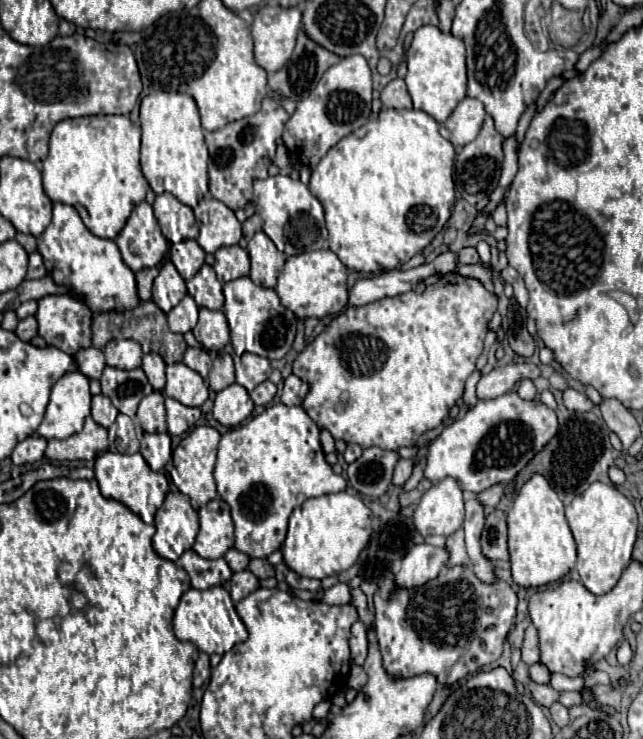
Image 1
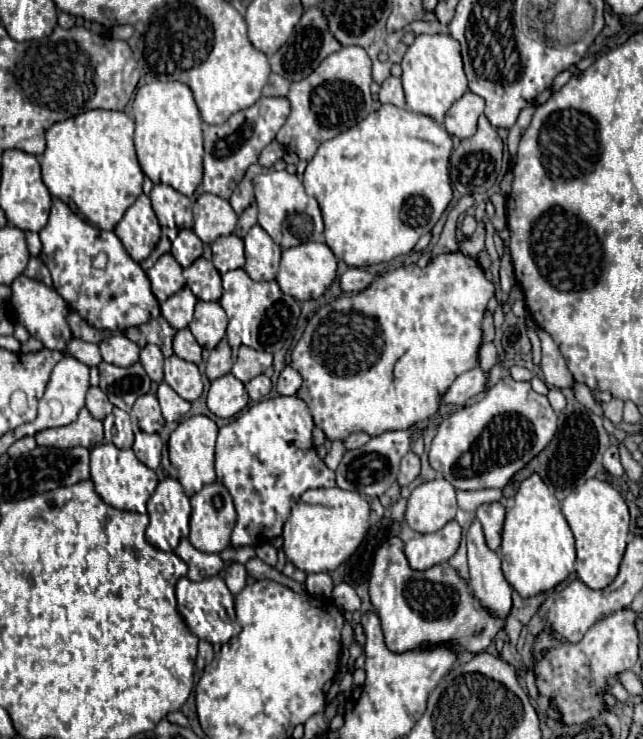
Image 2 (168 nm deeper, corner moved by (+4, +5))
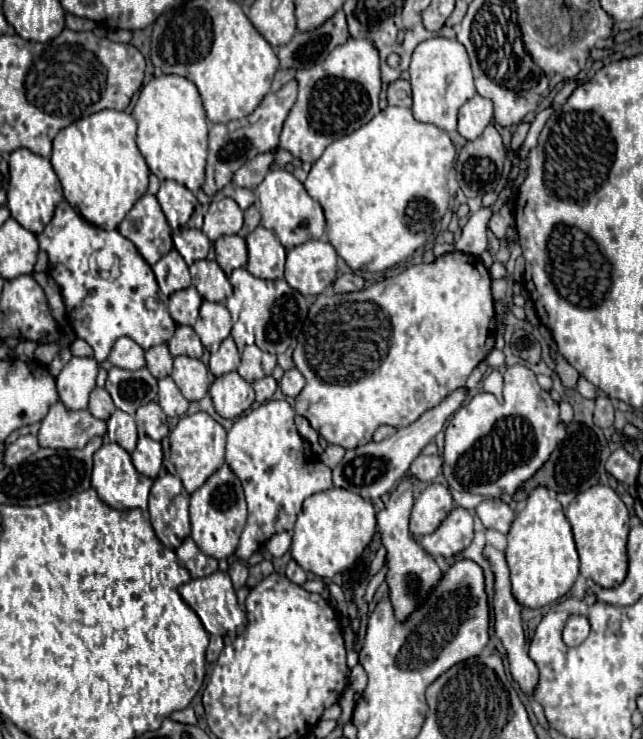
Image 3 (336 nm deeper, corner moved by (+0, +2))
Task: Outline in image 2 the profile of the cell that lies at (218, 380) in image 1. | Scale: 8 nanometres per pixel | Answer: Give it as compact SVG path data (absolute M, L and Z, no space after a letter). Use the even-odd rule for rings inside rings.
M223 339L211 353L209 353L209 359L207 359L207 379L209 381L215 381L227 373L231 373L231 365L233 365L233 359L231 359L231 347L227 345L227 339Z

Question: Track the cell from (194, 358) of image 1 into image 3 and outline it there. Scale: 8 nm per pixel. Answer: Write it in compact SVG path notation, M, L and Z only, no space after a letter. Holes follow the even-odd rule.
M177 326L173 338L167 342L171 356L191 356L191 358L201 358L203 354L203 346L199 336L195 334L195 330L191 326Z

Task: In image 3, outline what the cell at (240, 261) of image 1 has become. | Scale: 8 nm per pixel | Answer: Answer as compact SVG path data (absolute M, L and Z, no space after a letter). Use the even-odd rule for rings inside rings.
M221 236L215 240L217 264L229 276L235 268L243 268L247 264L247 246L241 236Z

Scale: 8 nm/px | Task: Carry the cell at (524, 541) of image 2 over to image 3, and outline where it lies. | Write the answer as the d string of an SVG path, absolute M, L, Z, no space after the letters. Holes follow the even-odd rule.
M539 486L527 498L527 506L517 514L507 534L509 544L505 550L511 570L511 584L515 600L525 608L543 608L563 598L579 576L579 556L573 542L571 526L563 514L559 500Z

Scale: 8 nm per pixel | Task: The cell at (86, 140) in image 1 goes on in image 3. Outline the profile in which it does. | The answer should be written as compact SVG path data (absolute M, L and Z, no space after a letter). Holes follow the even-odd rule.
M101 110L101 112L95 112L87 118L73 122L71 126L63 128L53 140L51 164L61 180L67 202L85 220L89 220L91 224L95 224L99 228L115 230L121 224L121 220L125 218L125 214L133 208L133 204L147 192L149 168L135 144L135 136L137 136L137 122L131 114L119 112L119 110Z

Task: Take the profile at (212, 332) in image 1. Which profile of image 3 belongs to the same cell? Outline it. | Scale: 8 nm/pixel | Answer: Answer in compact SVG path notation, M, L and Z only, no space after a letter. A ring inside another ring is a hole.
M203 300L197 324L193 328L209 352L217 352L219 344L231 334L231 326L231 314L223 304Z

